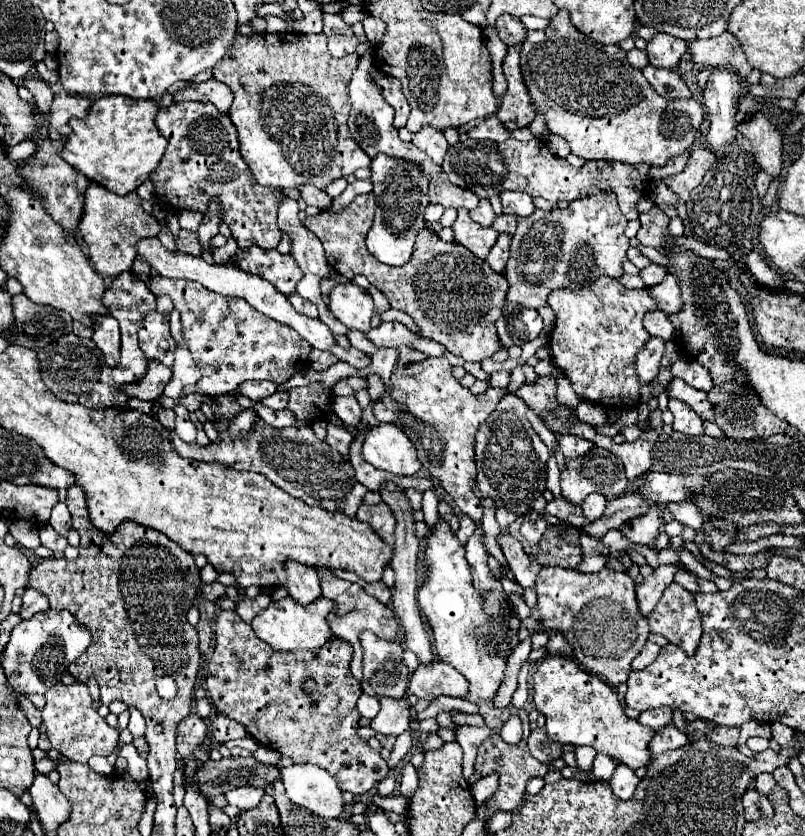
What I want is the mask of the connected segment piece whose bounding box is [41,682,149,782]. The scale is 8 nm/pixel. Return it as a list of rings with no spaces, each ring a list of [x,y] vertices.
[[[75,682],[75,684],[55,684],[55,688],[49,688],[45,692],[45,708],[43,712],[43,724],[47,728],[47,738],[51,742],[51,748],[59,750],[63,756],[69,760],[77,762],[87,762],[91,756],[109,756],[115,750],[127,758],[129,762],[129,772],[133,780],[145,782],[149,778],[147,772],[147,762],[137,754],[133,744],[119,746],[119,728],[109,726],[105,719],[92,708],[92,699],[88,686]]]

